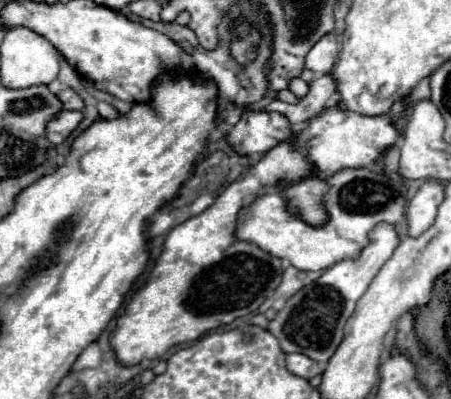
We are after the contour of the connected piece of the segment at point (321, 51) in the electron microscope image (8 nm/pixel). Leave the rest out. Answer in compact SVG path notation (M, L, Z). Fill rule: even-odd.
M334 33L324 35L308 53L306 69L314 71L316 75L326 75L334 69L340 55L340 41Z

